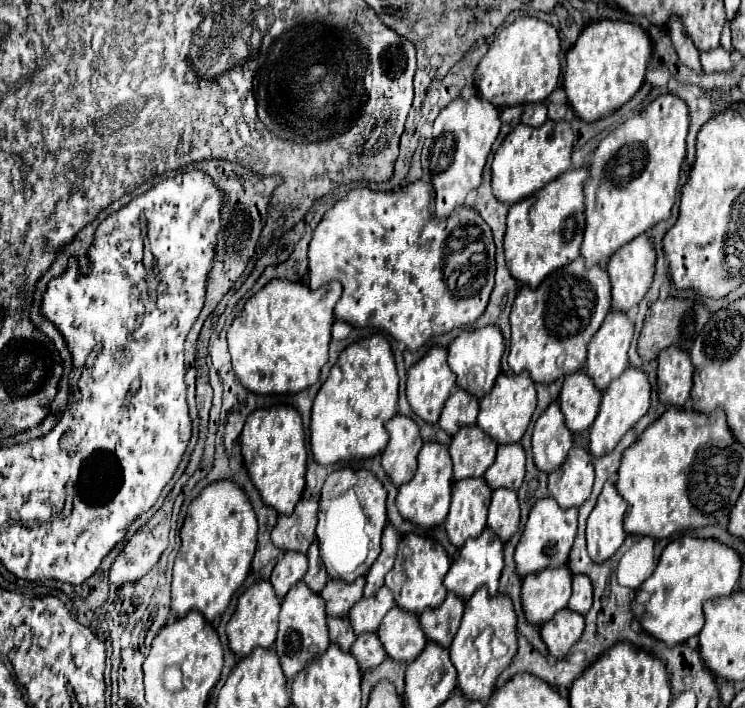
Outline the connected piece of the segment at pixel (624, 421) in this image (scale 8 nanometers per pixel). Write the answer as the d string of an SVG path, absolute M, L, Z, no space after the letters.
M634 367L626 369L620 377L616 377L610 383L610 387L606 389L606 393L602 397L600 413L594 419L594 425L590 427L588 451L594 457L610 453L618 445L622 435L628 433L638 423L638 419L648 411L648 407L650 407L650 383L648 383L646 373L642 373L640 369L634 369Z

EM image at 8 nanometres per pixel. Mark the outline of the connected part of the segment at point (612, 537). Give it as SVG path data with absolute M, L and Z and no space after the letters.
M606 483L596 507L592 509L588 517L586 527L586 541L588 541L588 553L592 561L606 561L610 559L620 545L626 539L622 519L626 513L626 503L618 495L616 487L612 483Z

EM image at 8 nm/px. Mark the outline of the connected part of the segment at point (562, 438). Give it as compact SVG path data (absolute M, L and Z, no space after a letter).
M558 401L550 403L548 409L538 417L532 433L532 453L534 463L544 473L552 473L562 465L566 453L572 447L572 433L566 427L564 415Z

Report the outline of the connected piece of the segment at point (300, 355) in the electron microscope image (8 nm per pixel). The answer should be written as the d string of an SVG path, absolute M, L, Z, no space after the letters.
M282 279L270 281L252 295L228 329L228 349L240 383L262 395L300 393L312 387L320 369L328 363L332 309L340 295L342 287L338 283L326 283L312 291L302 283Z

